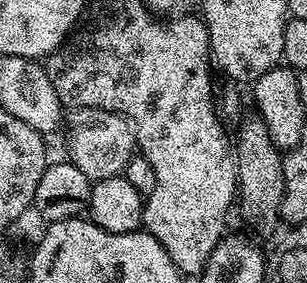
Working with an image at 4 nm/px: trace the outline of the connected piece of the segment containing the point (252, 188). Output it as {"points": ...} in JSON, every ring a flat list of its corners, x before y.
{"points":[[243,116,236,137,236,160,238,162,238,192,236,209,242,212,249,232,270,233,282,221,282,204,286,198,284,187,284,167,282,166,283,150,272,143,268,127,264,127,261,117]]}

